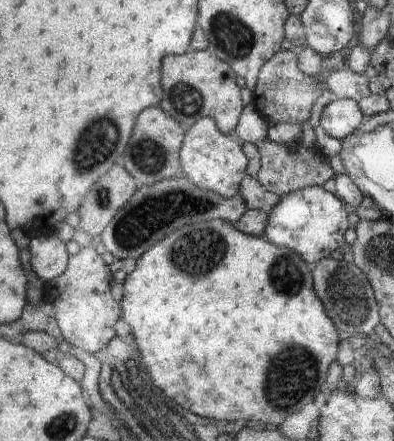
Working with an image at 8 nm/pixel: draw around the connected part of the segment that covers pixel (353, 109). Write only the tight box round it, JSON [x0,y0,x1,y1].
[319,99,363,140]

